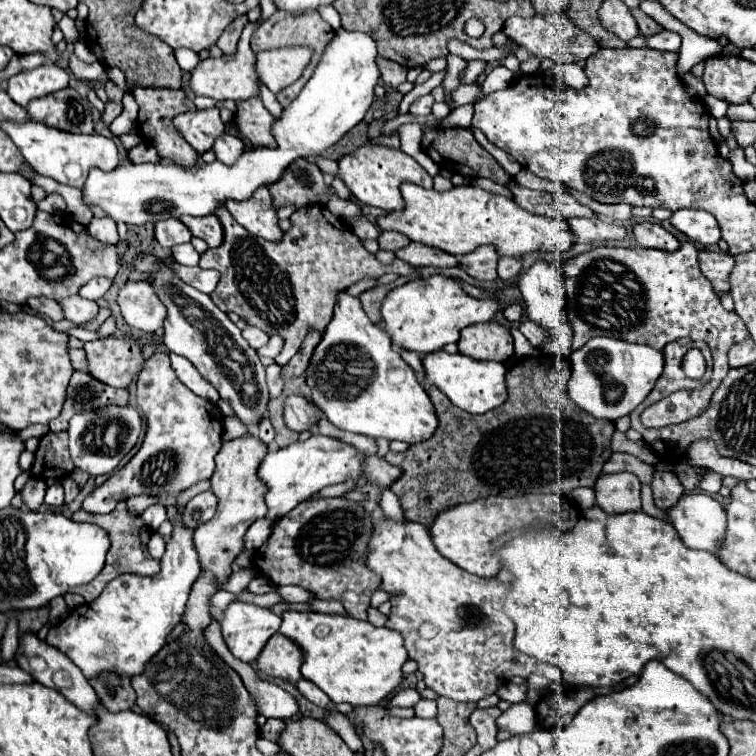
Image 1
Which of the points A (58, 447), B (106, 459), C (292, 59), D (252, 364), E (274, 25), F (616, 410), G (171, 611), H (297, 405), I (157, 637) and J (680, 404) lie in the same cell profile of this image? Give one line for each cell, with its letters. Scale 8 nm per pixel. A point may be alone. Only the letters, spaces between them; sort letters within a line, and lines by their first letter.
A
B
C
D
E
F
G I
H
J

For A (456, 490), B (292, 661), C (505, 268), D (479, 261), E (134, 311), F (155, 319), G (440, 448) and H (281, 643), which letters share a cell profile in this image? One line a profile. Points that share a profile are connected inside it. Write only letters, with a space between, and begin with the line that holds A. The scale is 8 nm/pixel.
A G
B H
C
D
E F

